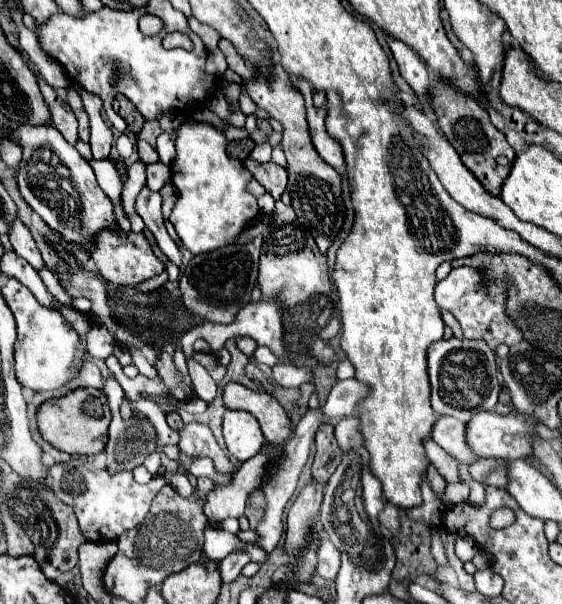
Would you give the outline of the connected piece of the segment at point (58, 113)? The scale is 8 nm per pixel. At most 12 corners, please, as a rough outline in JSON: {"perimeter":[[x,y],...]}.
{"perimeter":[[36,74],[52,124],[74,144],[78,122],[66,102]]}

